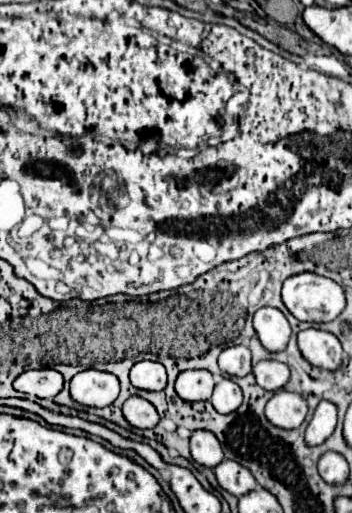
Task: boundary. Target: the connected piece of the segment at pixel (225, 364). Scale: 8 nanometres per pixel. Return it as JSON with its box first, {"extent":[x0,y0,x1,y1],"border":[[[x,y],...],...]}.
{"extent":[218,345,252,377],"border":[[[246,345],[226,347],[220,353],[220,357],[218,357],[218,365],[228,375],[244,377],[244,375],[248,375],[252,371],[252,365],[250,365],[250,349]]]}

